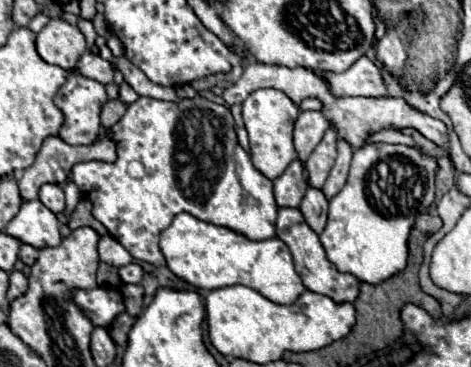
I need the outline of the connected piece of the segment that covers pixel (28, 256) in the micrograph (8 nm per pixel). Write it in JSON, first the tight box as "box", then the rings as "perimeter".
{"box":[20,244,38,266],"perimeter":[[[22,244],[22,248],[20,248],[20,260],[22,260],[24,264],[32,266],[36,258],[38,258],[38,248],[34,248],[34,246],[30,246],[30,244]]]}

